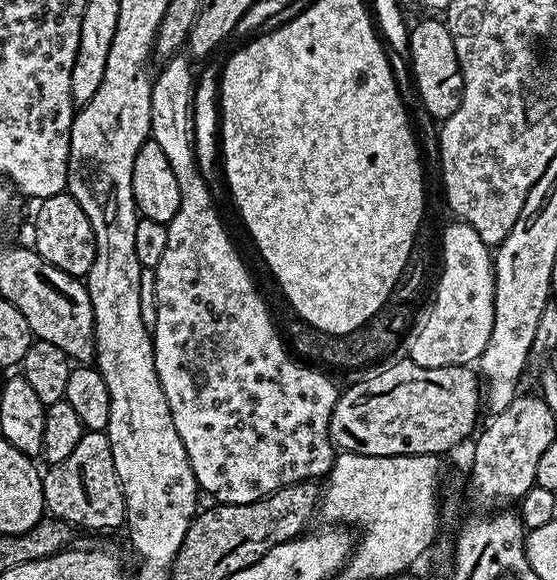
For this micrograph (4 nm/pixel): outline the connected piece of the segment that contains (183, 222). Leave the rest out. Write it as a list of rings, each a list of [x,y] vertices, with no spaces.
[[[185,55],[173,56],[161,65],[162,73],[153,77],[154,93],[152,94],[152,118],[150,119],[150,134],[164,150],[168,158],[168,166],[172,166],[172,174],[176,174],[176,186],[180,186],[180,210],[176,210],[176,218],[166,225],[168,230],[168,247],[160,258],[154,270],[155,274],[155,310],[156,320],[152,327],[152,339],[154,341],[154,365],[156,374],[160,378],[160,386],[164,390],[164,398],[168,398],[168,410],[172,410],[172,422],[176,422],[176,434],[180,434],[180,442],[184,442],[184,450],[188,450],[188,462],[192,466],[192,474],[196,474],[196,482],[203,493],[212,495],[219,504],[247,504],[256,502],[284,486],[299,484],[305,480],[314,482],[322,476],[329,477],[330,468],[334,464],[336,445],[330,438],[330,423],[332,422],[332,410],[336,406],[340,395],[337,388],[328,377],[317,367],[303,362],[292,355],[287,341],[278,333],[246,264],[242,261],[240,253],[234,249],[218,212],[214,209],[214,196],[198,169],[198,156],[194,153],[194,72],[190,69],[191,61]]]

